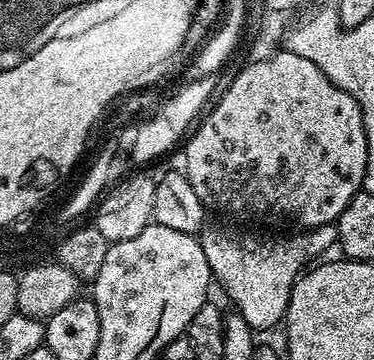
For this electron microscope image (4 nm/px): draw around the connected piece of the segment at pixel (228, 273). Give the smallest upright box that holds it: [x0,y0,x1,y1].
[200,223,338,331]

